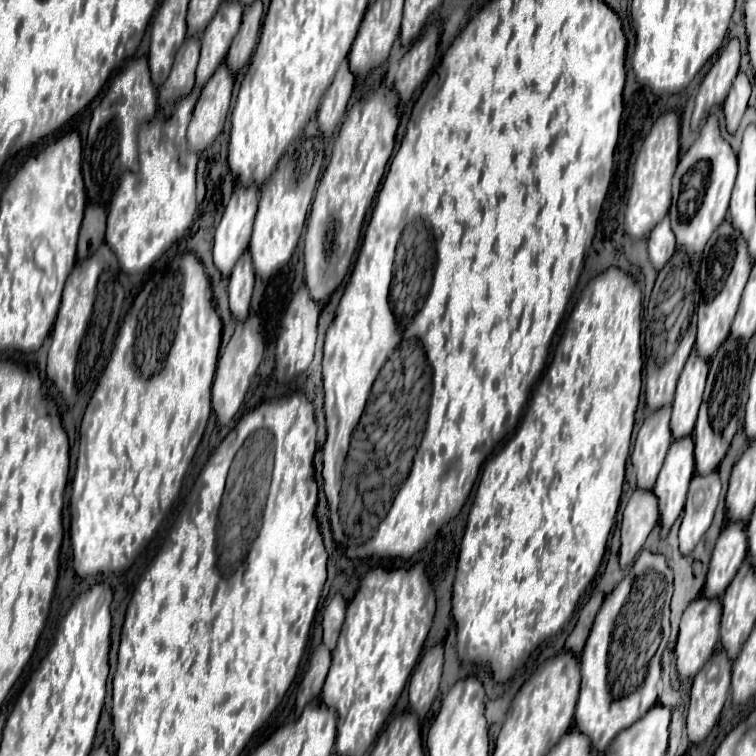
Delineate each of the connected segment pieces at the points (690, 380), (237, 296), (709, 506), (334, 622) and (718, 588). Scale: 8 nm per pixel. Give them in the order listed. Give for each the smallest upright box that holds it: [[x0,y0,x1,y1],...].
[[671,350,707,438],[229,250,253,320],[679,470,721,554],[323,594,347,650],[705,522,747,598]]

